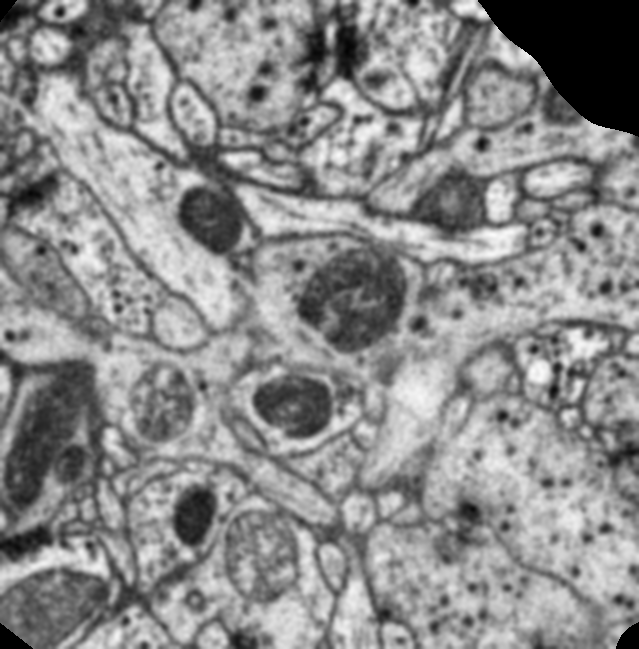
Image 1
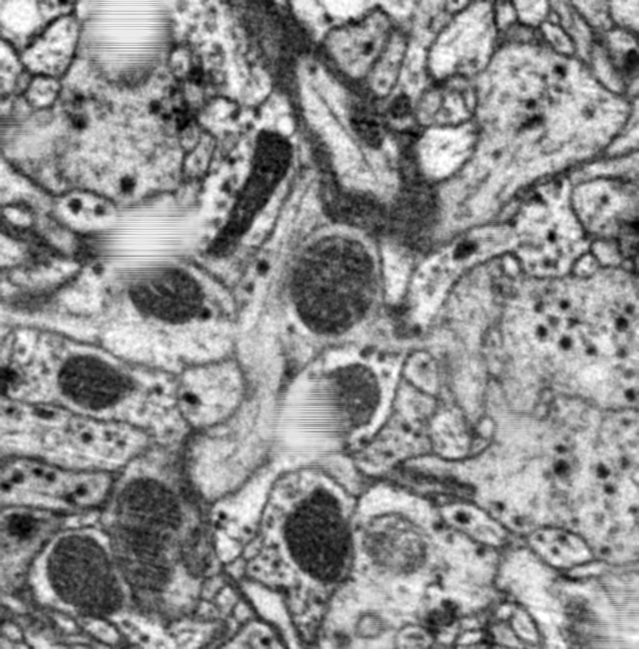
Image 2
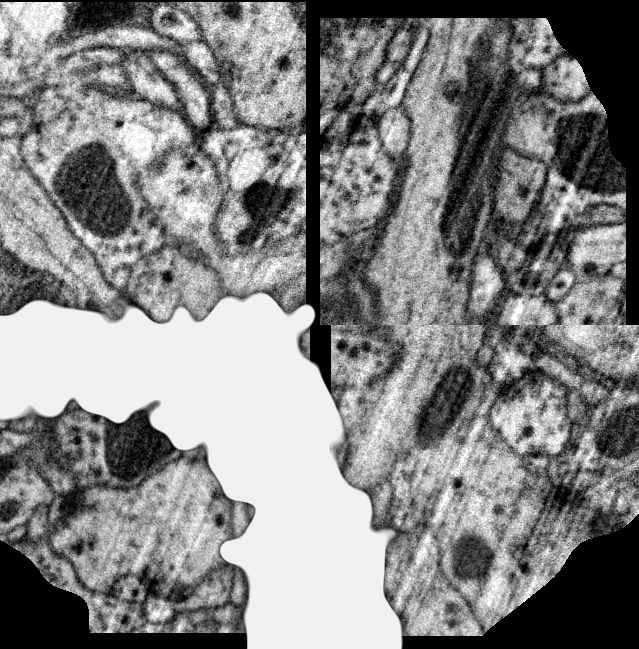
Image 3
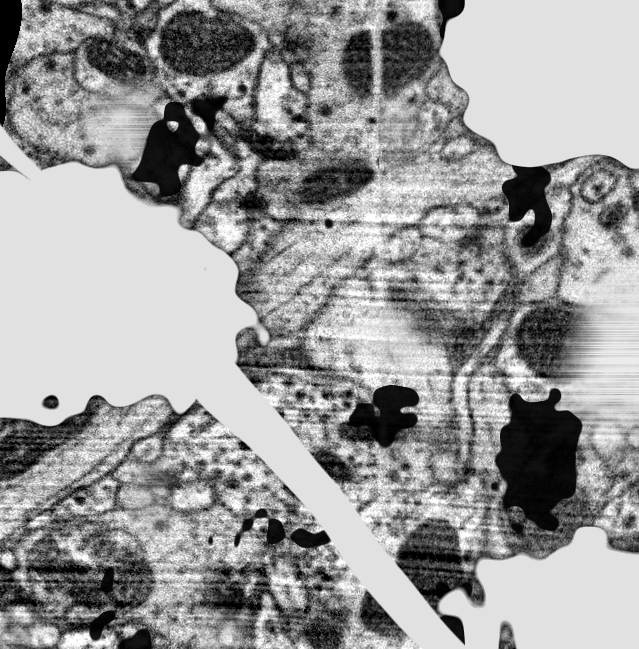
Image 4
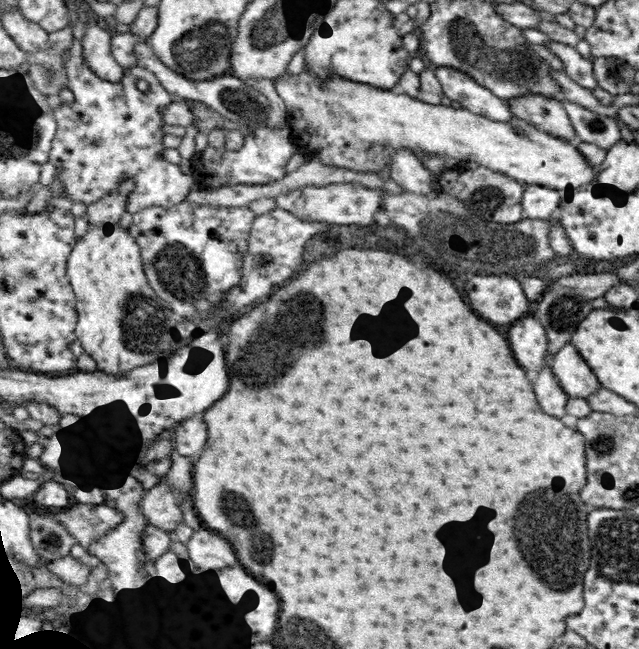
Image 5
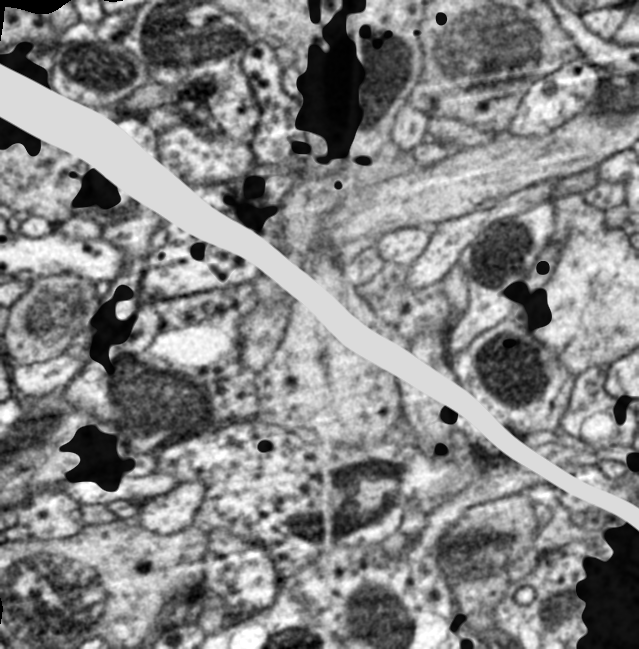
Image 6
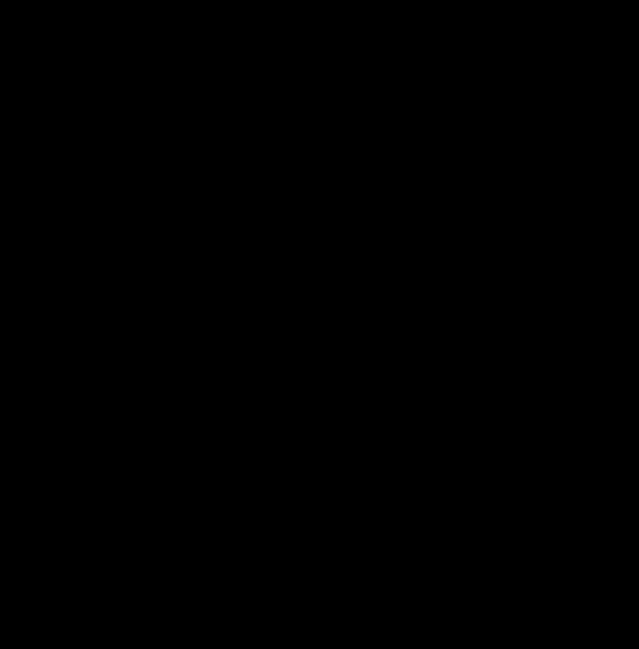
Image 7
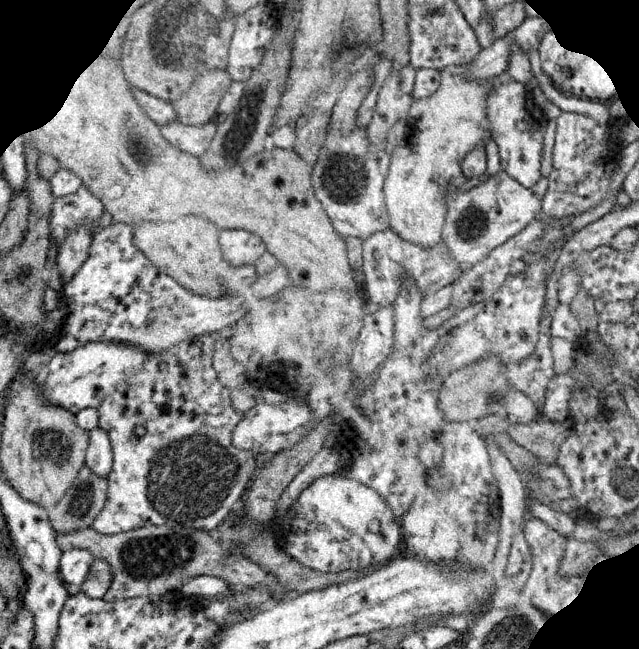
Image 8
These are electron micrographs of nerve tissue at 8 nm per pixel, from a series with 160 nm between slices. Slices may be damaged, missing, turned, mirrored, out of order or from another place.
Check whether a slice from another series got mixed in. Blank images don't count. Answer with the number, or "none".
5

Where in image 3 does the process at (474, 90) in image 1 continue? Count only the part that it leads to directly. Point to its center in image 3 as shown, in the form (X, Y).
(516, 194)

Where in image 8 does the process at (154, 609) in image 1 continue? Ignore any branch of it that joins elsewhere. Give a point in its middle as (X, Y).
(429, 162)

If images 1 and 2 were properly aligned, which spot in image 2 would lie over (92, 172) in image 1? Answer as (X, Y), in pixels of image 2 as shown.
(45, 324)

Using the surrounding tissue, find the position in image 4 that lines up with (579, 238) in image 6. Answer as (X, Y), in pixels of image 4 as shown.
(608, 222)

